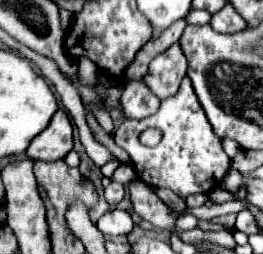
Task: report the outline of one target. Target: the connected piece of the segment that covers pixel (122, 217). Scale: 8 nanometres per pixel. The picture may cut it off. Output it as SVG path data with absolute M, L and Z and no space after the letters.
M114 209L102 215L102 219L98 221L98 229L104 235L128 235L134 227L132 215L124 209Z

